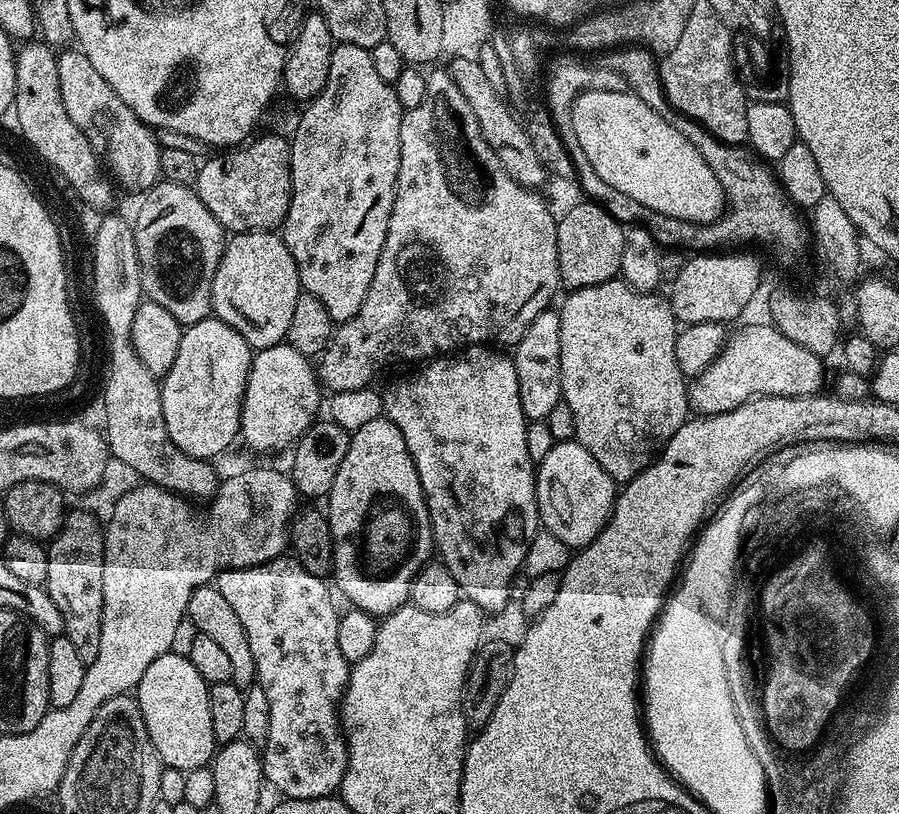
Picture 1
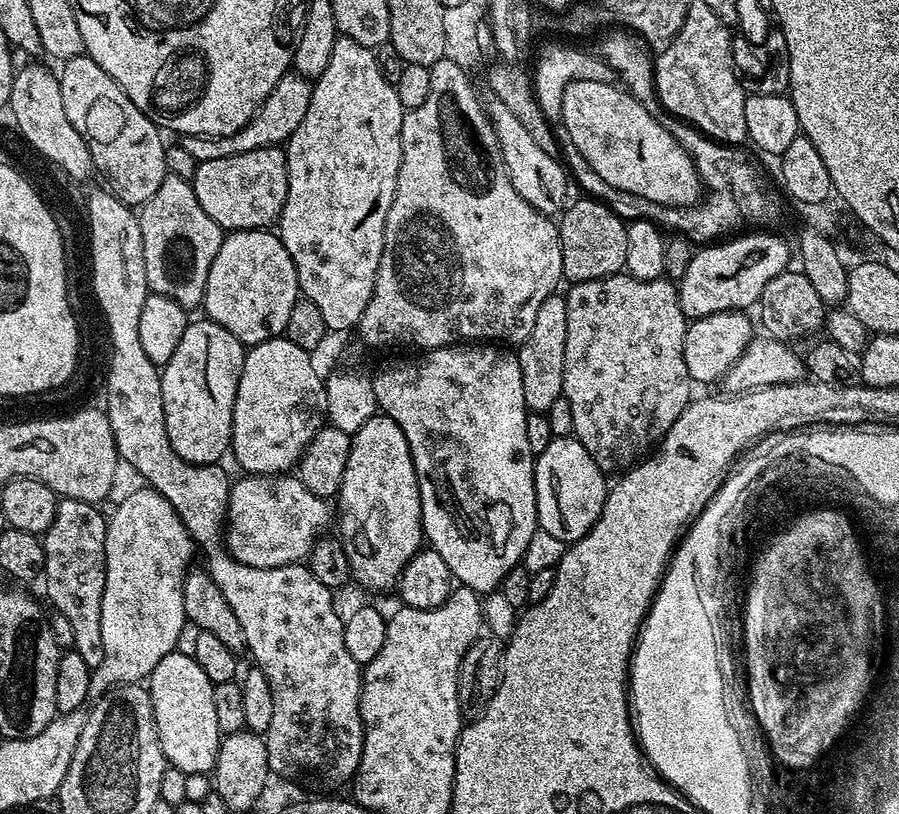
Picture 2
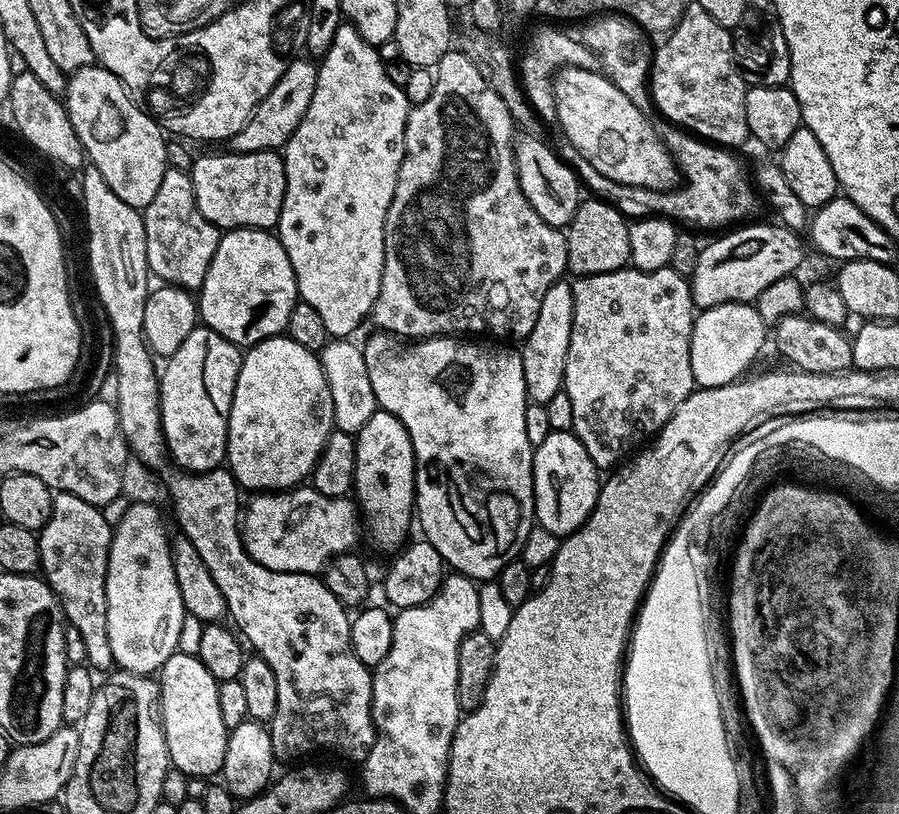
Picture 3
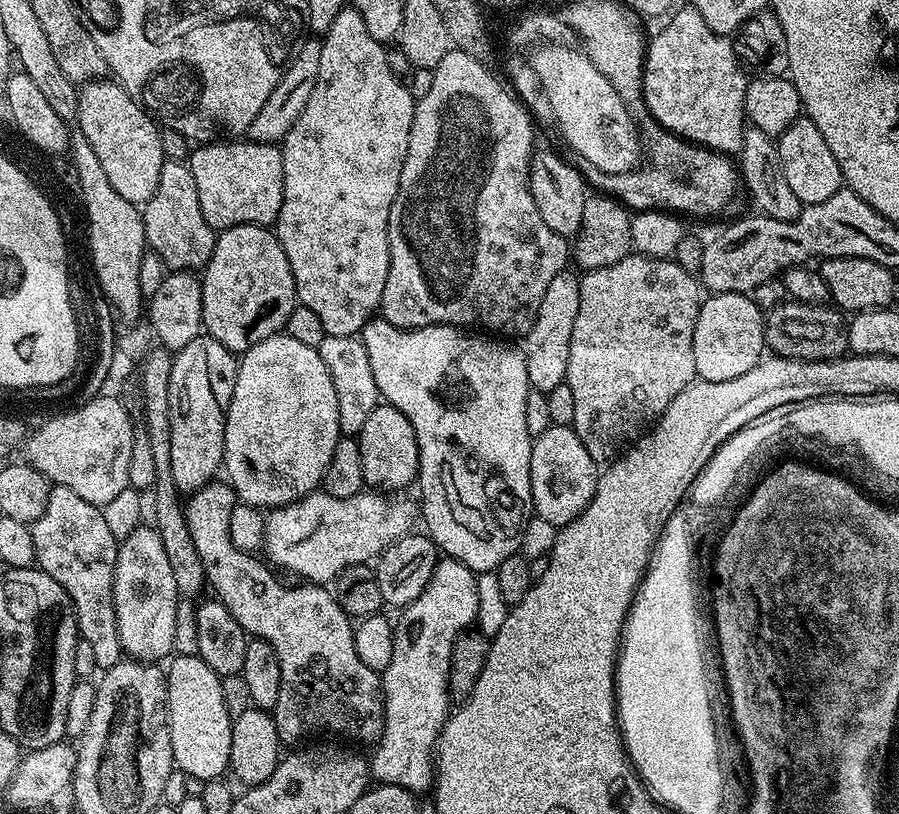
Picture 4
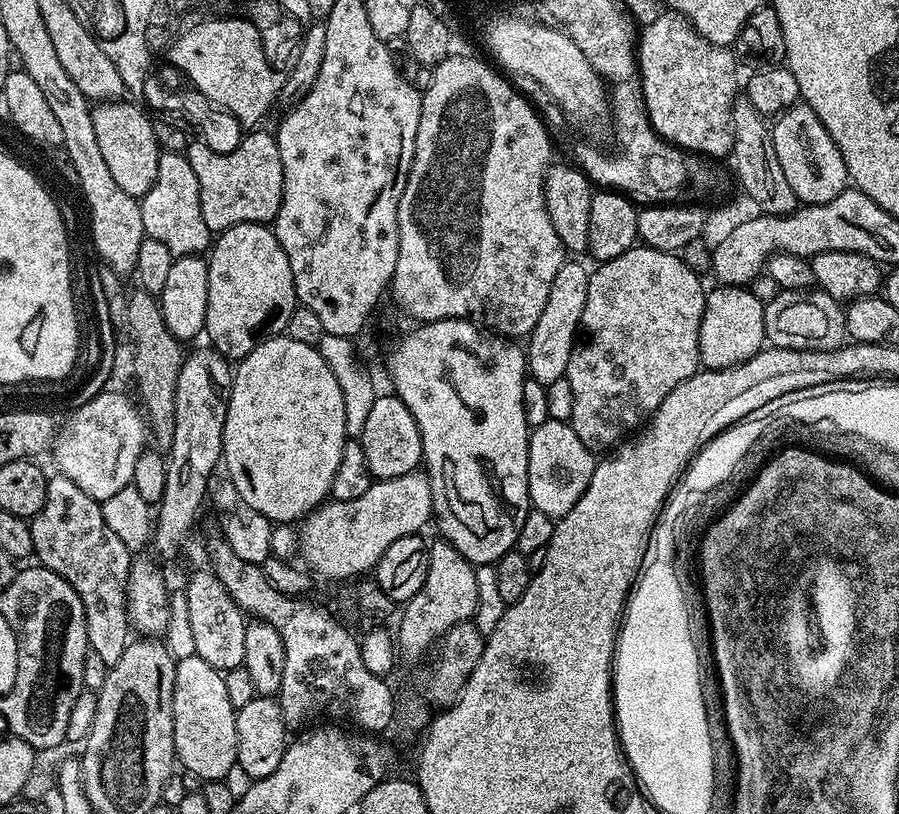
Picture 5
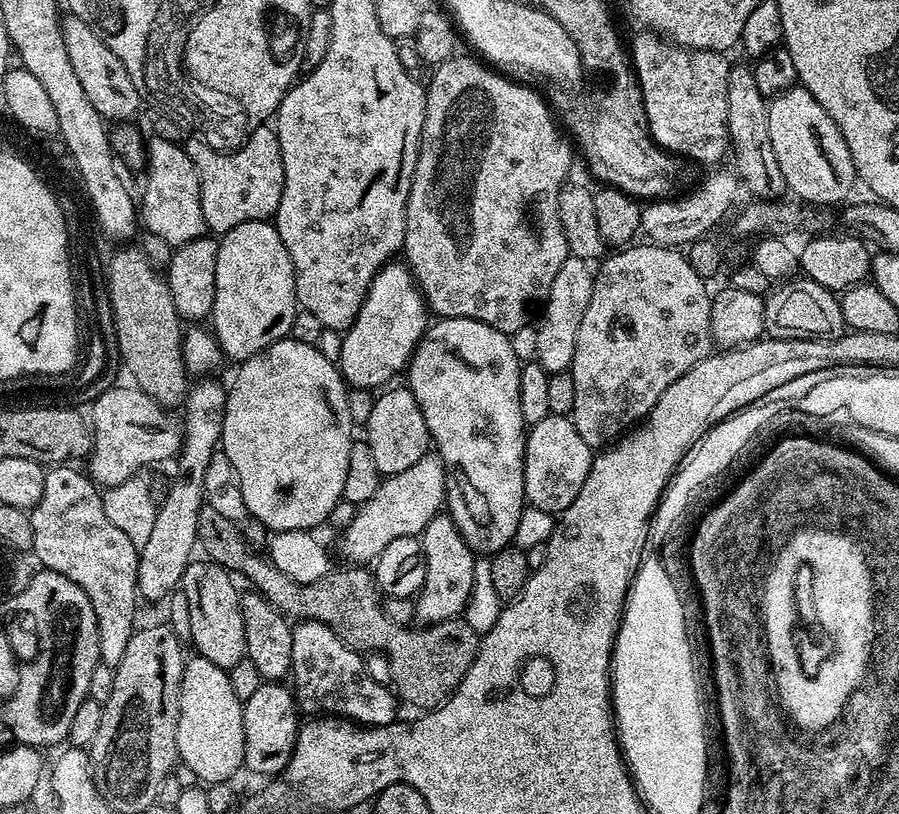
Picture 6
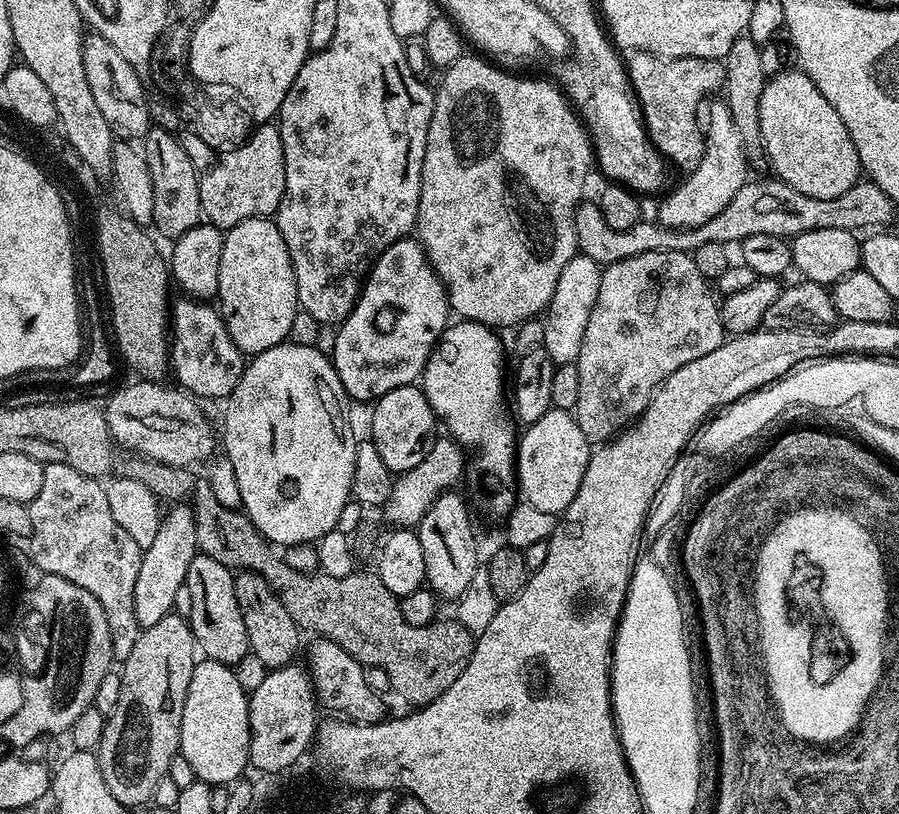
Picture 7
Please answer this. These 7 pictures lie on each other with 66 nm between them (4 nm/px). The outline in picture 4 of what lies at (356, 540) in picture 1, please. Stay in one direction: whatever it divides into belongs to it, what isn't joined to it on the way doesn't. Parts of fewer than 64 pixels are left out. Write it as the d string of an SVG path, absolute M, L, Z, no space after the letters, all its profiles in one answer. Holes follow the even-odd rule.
M380 402L366 424L358 435L360 441L360 449L362 450L362 470L364 471L364 482L369 489L379 490L384 494L396 494L404 488L408 483L417 479L420 471L420 455L418 454L418 442L416 441L416 431L414 426L410 426L410 418L406 418L406 414L402 414L402 410L398 410L394 406Z

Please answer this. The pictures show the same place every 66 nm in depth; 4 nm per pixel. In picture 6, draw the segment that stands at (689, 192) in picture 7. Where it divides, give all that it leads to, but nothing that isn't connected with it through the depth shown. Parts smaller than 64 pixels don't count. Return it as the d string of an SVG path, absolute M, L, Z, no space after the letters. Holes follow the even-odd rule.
M717 167L715 170L712 170L712 171L717 170L717 172L710 173L709 176L706 177L705 180L702 181L701 184L698 185L697 188L694 189L693 192L689 194L689 196L680 196L677 198L677 200L672 200L673 198L661 198L655 202L645 203L643 207L641 207L640 209L640 232L643 233L643 235L645 234L648 235L645 237L647 237L647 239L651 241L651 243L663 244L665 248L674 248L674 249L679 249L681 246L687 246L693 244L696 240L705 239L705 237L707 237L709 233L711 233L708 231L710 231L711 228L714 227L715 224L718 223L719 220L722 219L723 216L726 215L727 212L731 210L732 203L734 203L736 200L736 188L738 189L738 177L736 172L732 170L729 170L729 172L727 172L726 169L724 168L719 169L719 168L720 167Z

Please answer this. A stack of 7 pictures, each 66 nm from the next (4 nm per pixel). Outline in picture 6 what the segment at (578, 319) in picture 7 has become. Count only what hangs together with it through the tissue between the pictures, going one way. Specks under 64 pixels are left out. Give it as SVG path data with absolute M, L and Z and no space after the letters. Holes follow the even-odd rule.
M569 254L554 278L554 286L550 286L550 294L542 305L538 323L535 325L537 328L534 360L549 374L567 372L571 369L574 342L578 342L578 322L582 322L582 314L586 314L586 306L590 302L590 290L594 290L593 265L587 260Z

